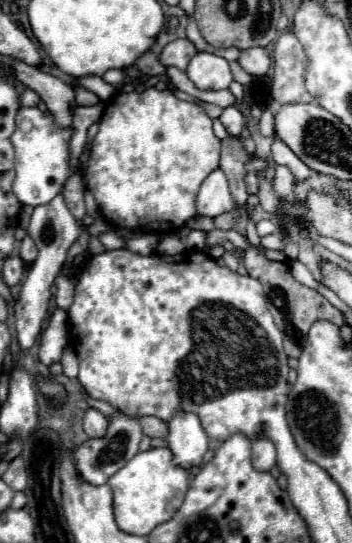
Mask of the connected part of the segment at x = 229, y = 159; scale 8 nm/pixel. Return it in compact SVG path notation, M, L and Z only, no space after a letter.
M223 138L221 140L221 170L227 174L229 178L229 186L231 186L231 194L235 198L235 202L241 206L247 202L247 188L245 188L245 164L253 160L253 154L249 154L239 138Z

